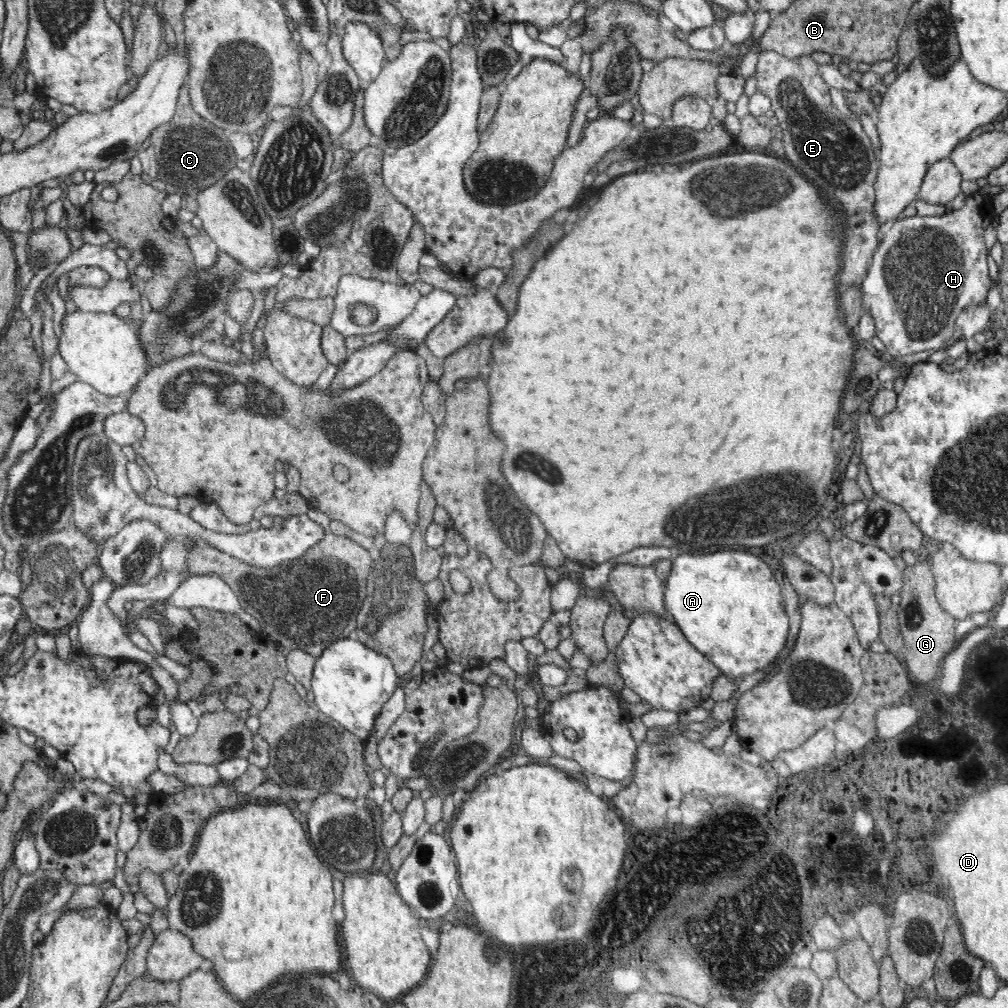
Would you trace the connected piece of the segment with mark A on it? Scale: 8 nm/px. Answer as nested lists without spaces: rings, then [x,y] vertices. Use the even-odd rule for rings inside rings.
[[[741,547],[723,548],[706,554],[678,553],[672,559],[671,573],[665,584],[664,604],[688,643],[692,643],[720,669],[720,676],[728,676],[738,682],[769,665],[784,647],[789,625],[782,586],[765,560]]]

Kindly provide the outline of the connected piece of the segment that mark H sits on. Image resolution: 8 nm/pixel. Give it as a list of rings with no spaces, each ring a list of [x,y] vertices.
[[[977,191],[967,197],[965,206],[941,216],[919,216],[906,217],[904,219],[896,219],[890,223],[881,233],[877,247],[873,252],[873,257],[868,264],[867,273],[860,281],[862,287],[862,308],[872,315],[875,323],[876,336],[886,346],[886,355],[892,360],[902,361],[904,359],[912,359],[924,357],[927,352],[935,351],[956,336],[956,320],[958,315],[968,306],[972,304],[984,304],[988,289],[990,288],[990,279],[988,277],[988,250],[984,241],[984,232],[993,218],[993,211],[990,205],[990,194]]]

